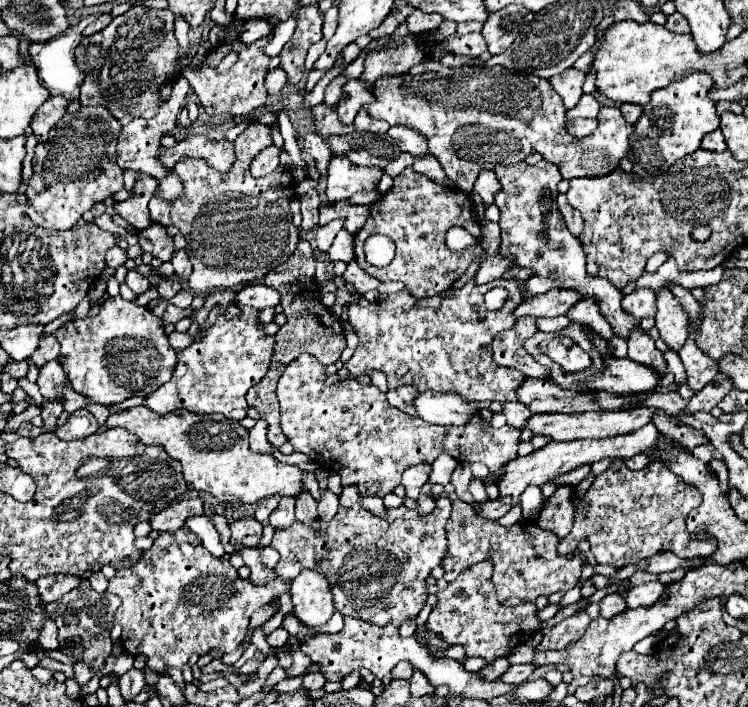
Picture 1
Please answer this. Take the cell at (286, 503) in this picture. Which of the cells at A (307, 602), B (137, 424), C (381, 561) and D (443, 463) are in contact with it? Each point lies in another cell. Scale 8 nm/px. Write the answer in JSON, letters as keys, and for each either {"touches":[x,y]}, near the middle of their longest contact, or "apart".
{"A":"apart","B":{"touches":[289,495]},"C":{"touches":[286,528]},"D":"apart"}

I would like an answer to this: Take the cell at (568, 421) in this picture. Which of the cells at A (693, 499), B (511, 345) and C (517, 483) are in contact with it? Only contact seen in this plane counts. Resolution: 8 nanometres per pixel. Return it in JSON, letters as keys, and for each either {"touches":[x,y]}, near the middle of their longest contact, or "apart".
{"A":"apart","B":"apart","C":{"touches":[601,437]}}

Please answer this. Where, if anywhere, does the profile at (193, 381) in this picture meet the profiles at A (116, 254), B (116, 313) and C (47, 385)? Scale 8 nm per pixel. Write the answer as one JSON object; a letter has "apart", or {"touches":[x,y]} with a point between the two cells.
{"A":"apart","B":{"touches":[169,378]},"C":"apart"}

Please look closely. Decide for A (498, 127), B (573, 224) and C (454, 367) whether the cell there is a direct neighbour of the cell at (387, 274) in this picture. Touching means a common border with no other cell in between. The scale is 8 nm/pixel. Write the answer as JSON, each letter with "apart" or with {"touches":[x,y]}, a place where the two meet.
{"A":{"touches":[460,189]},"B":"apart","C":{"touches":[411,293]}}

